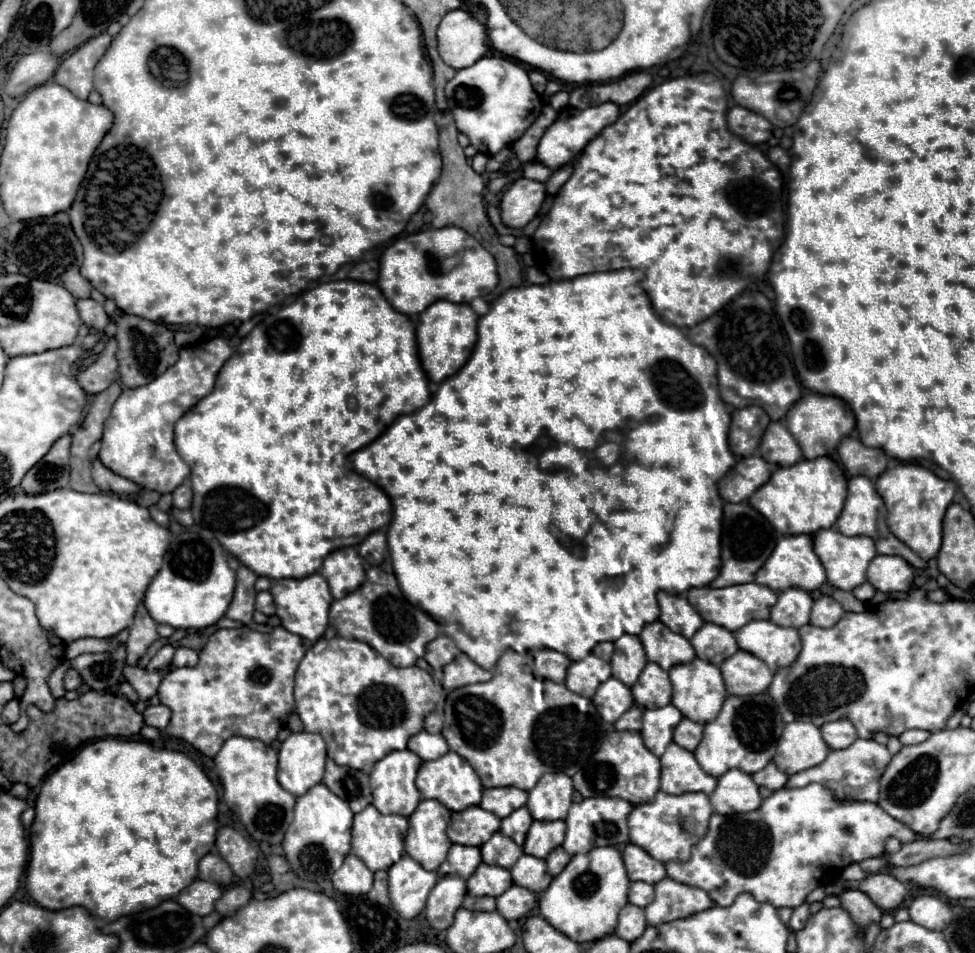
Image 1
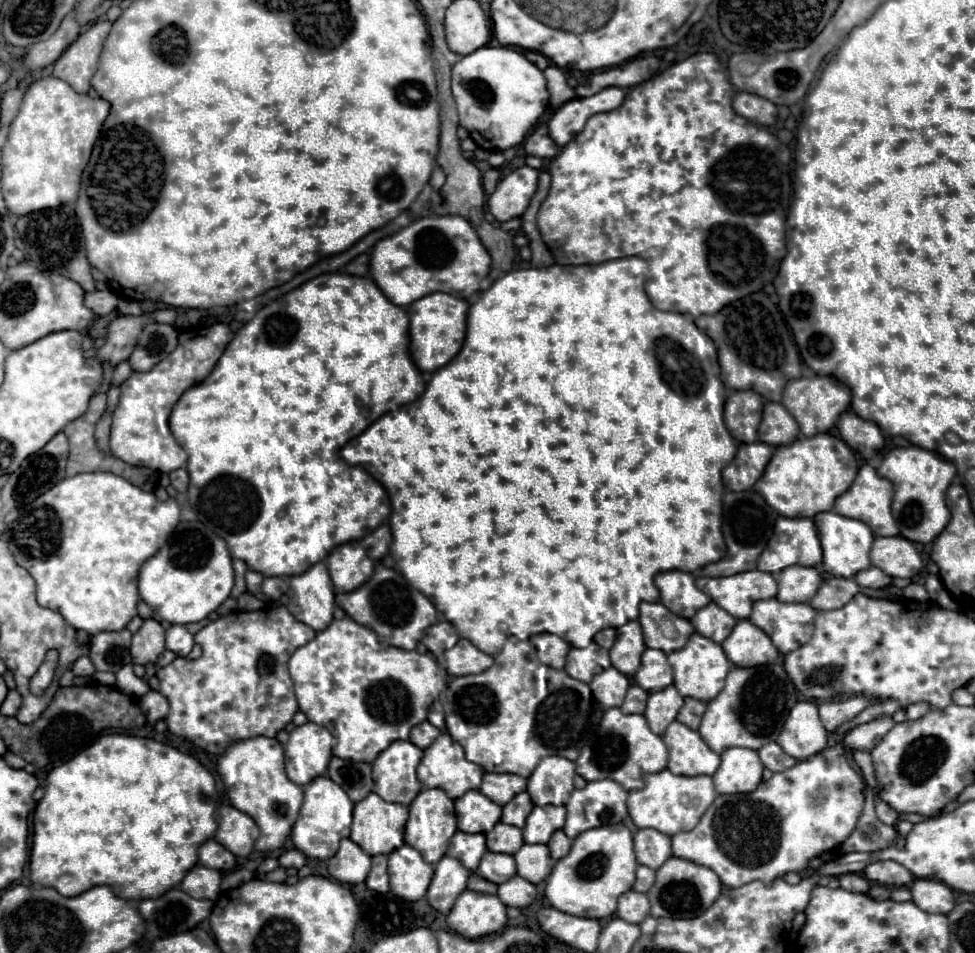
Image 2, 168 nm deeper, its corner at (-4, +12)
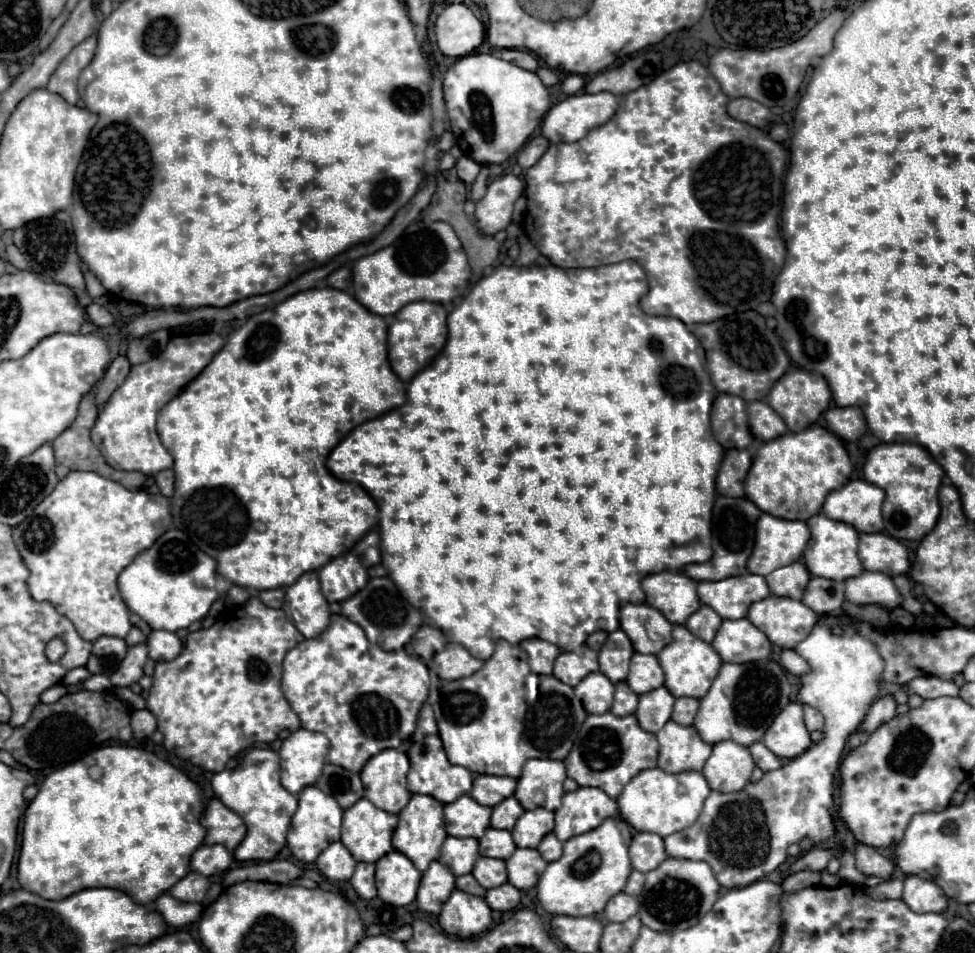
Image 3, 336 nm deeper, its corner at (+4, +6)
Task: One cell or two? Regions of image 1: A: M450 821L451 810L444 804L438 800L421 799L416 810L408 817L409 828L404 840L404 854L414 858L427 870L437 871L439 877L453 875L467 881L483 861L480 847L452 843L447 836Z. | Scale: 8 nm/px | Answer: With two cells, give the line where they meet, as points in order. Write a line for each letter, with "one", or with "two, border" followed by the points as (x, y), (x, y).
A: two, border (452, 843), (446, 857), (437, 871)

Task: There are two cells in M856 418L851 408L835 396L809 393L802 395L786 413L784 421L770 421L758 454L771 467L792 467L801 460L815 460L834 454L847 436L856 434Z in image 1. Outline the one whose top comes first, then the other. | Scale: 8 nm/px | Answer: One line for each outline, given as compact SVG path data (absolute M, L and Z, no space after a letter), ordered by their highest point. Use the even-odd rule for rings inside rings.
M809 393L802 395L786 413L785 424L792 434L806 460L834 454L847 436L856 434L856 418L851 408L835 396Z
M770 421L762 435L758 454L773 468L792 467L804 459L799 444L784 421Z

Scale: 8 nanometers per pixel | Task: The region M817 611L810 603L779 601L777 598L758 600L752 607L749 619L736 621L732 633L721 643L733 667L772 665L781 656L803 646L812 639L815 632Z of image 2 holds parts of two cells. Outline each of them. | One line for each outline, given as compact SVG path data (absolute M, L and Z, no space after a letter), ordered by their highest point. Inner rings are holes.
M758 600L749 619L771 637L780 656L792 652L812 639L817 611L810 603Z
M750 619L737 620L732 633L721 645L733 667L772 665L781 658L771 637Z

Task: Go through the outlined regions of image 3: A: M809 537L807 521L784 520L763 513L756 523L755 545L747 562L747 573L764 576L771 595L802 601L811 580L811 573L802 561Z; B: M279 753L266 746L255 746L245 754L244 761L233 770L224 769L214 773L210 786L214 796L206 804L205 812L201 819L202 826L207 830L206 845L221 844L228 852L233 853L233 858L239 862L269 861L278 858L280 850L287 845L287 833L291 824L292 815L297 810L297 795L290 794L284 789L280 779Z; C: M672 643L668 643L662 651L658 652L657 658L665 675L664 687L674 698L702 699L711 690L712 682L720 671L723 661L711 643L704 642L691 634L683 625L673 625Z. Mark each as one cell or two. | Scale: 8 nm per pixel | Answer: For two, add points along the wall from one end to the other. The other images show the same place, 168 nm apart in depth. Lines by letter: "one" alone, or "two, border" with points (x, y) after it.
A: two, border (801, 560), (777, 567), (764, 576)
B: two, border (213, 796), (235, 811), (245, 825), (246, 833), (233, 850), (233, 853)
C: one

